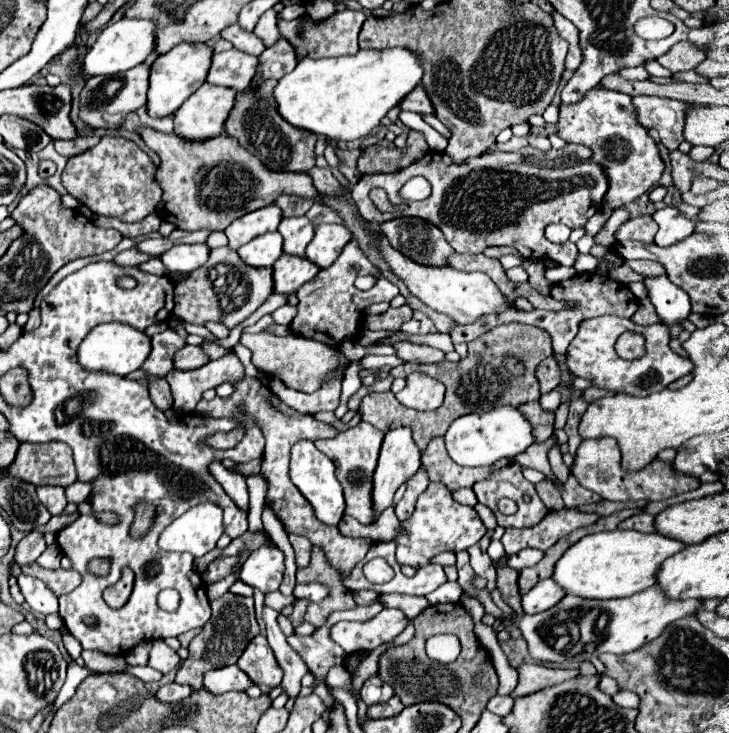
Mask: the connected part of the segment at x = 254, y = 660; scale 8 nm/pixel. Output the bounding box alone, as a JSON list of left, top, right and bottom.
[238,636,282,686]

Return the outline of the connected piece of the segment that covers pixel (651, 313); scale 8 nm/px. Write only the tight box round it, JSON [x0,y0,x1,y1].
[632,297,658,325]

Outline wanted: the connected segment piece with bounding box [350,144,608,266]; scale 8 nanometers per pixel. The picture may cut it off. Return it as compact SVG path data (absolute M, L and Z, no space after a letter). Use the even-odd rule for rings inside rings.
M566 144L562 150L548 150L548 152L540 152L534 150L530 146L526 146L520 152L492 152L492 154L482 154L476 158L468 158L462 164L452 162L452 158L448 158L448 154L442 152L426 152L420 160L412 162L412 166L406 166L404 170L396 170L396 172L388 172L388 174L370 174L370 176L362 176L360 182L356 186L352 186L352 198L358 206L358 212L364 220L368 220L370 224L382 224L386 220L392 220L396 216L414 216L414 218L422 218L426 222L432 222L436 228L440 228L446 236L446 242L456 250L456 252L470 252L470 254L478 254L484 252L490 246L512 246L516 248L524 258L532 258L532 260L552 260L558 262L562 266L572 266L574 258L578 256L578 250L574 244L552 244L546 236L544 230L548 224L552 222L562 222L568 224L570 228L584 228L586 222L602 208L602 198L604 192L608 190L608 180L604 176L604 170L590 162L592 152L586 146L580 144ZM556 158L570 158L572 164L570 166L562 166L562 168L544 168L538 162L548 162L548 160L556 160ZM412 176L426 176L432 184L432 194L422 200L422 202L408 202L408 210L402 210L398 214L388 214L388 212L380 212L374 202L368 202L368 194L372 188L384 188L388 192L390 202L394 200L394 192L398 192L402 188L404 182L408 182L408 178Z

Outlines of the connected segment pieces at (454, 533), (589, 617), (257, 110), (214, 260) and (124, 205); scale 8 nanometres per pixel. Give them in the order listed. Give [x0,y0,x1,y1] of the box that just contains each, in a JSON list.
[[394,482,486,568],[504,586,700,662],[226,80,316,172],[174,248,272,328],[62,136,162,222]]

